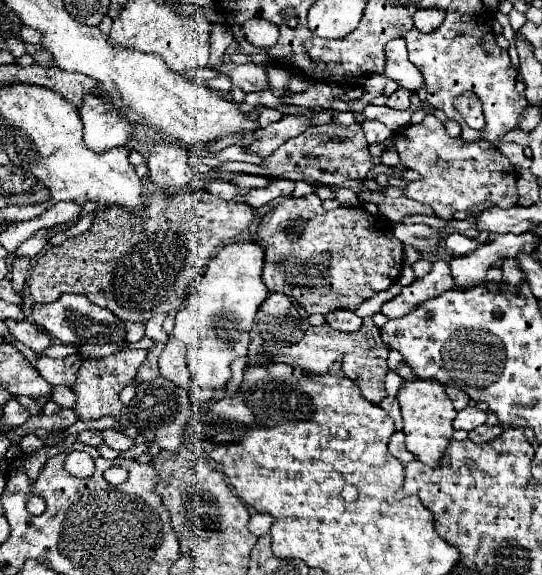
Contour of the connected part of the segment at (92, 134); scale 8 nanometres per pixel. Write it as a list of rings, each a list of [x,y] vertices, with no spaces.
[[[86,94],[84,104],[80,106],[78,112],[84,124],[84,144],[90,150],[102,152],[108,148],[126,146],[134,126],[128,120],[120,118],[100,98]]]

